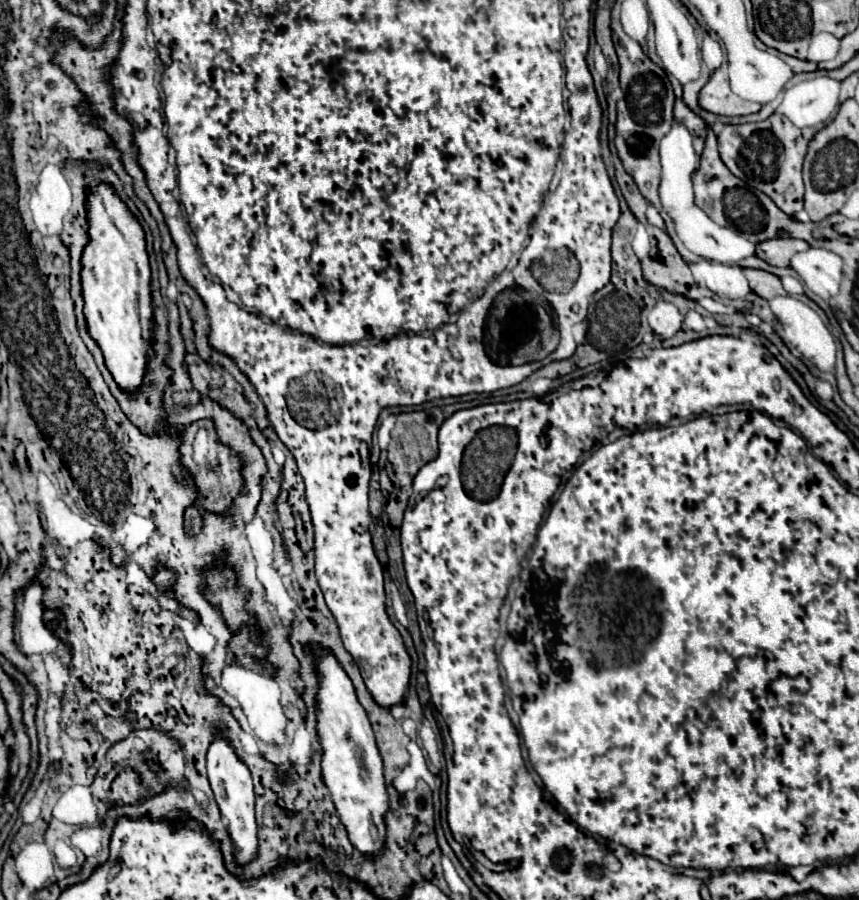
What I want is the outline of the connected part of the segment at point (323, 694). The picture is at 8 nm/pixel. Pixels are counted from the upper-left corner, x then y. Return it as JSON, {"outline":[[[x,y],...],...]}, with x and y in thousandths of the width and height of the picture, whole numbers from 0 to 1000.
{"outline":[[[370,723],[371,766],[368,773],[369,816],[377,832],[375,863],[389,888],[393,908],[414,946],[426,952],[442,950],[449,939],[449,903],[454,897],[445,841],[426,790],[414,777],[410,757],[384,723]]]}

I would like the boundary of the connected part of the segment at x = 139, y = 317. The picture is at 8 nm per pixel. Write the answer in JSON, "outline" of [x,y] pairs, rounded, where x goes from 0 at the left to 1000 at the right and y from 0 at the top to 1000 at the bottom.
{"outline":[[[128,203],[102,208],[98,230],[102,246],[102,270],[98,272],[93,286],[93,317],[102,370],[119,388],[121,403],[135,428],[147,437],[158,437],[168,426],[179,370],[175,323],[177,301],[172,292],[168,254]]]}

